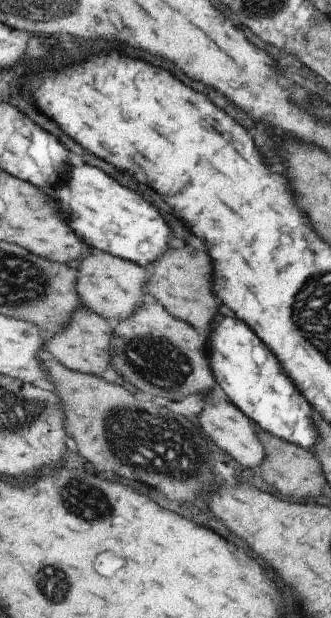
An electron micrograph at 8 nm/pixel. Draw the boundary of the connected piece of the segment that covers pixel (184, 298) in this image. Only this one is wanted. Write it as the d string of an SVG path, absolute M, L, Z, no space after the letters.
M168 250L147 266L150 278L146 283L148 299L156 301L170 316L187 322L197 333L207 336L217 315L219 302L211 292L211 260L201 250Z

